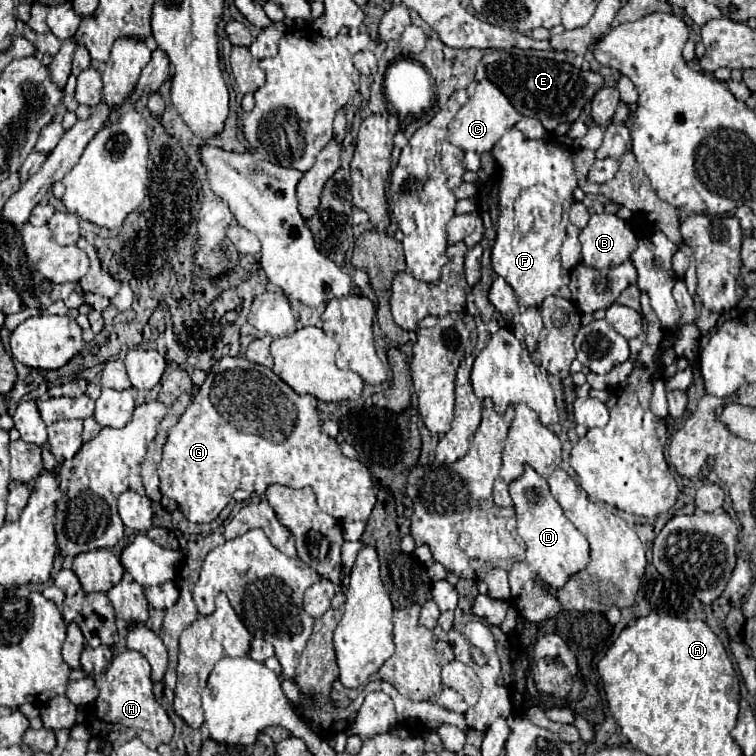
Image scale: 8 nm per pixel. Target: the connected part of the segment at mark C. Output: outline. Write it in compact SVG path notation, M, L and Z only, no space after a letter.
M484 79L484 81L476 83L474 93L470 95L466 105L462 105L462 109L454 115L452 123L448 125L448 141L462 151L476 151L476 153L492 151L496 141L502 137L502 133L506 129L514 127L520 119L522 119L522 115L514 109L514 105L500 91L500 87L494 85L492 81Z

